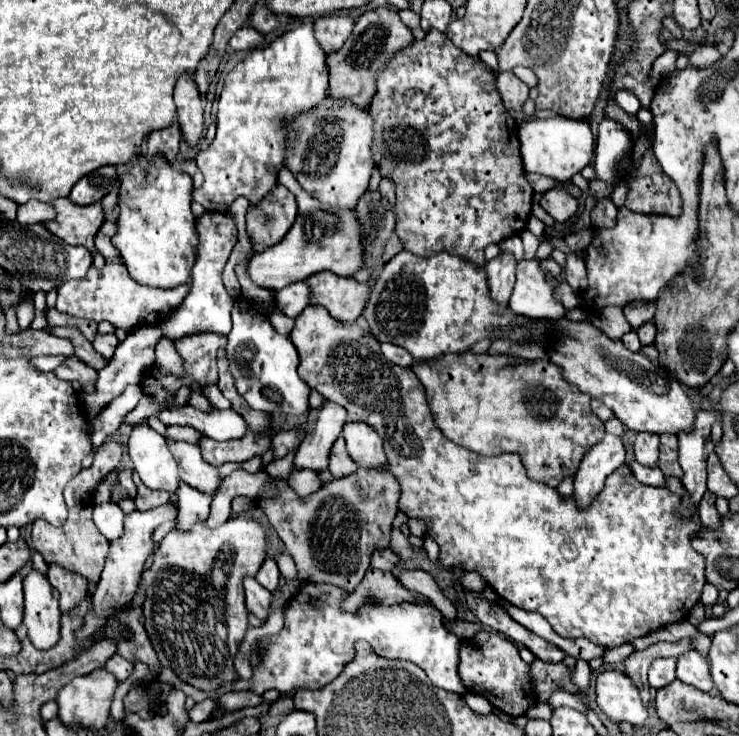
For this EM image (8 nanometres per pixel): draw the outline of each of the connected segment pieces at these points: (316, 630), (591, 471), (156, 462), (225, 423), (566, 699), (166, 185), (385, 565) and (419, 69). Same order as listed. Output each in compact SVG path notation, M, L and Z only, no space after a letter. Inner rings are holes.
M305 583L295 597L295 605L287 605L283 629L277 635L265 635L257 639L259 663L253 671L251 691L257 695L263 695L267 689L277 689L279 693L299 689L317 691L331 683L355 657L355 643L367 641L377 655L387 659L407 659L423 667L435 687L457 695L467 693L459 677L461 641L445 627L439 609L435 609L431 603L365 603L351 613L341 609L341 603L347 597L349 591L337 585ZM313 591L319 595L313 595Z
M605 433L605 437L587 449L575 473L575 499L579 507L587 507L593 497L603 489L605 479L625 461L625 447L621 437Z
M145 423L133 427L129 437L129 457L141 481L153 491L169 493L169 503L179 507L179 465L173 459L165 437Z
M185 405L181 409L163 409L157 413L157 419L163 425L191 425L199 433L205 433L215 441L239 439L247 431L243 417L233 409L225 409L225 411L215 409L211 413L205 413L193 409L191 405Z
M553 691L553 695L549 697L549 707L551 709L555 709L555 707L559 707L559 705L571 705L573 709L579 709L579 711L587 711L585 709L585 705L573 695L573 693L567 693L567 691Z
M159 153L153 157L137 157L135 165L119 175L119 219L117 233L111 241L137 283L171 289L189 281L195 263L197 231L189 207L193 181L187 173L173 169Z
M375 549L371 553L371 567L381 571L391 571L397 565L397 555L391 549Z
M431 29L425 39L413 41L407 49L401 49L395 53L395 57L389 61L389 65L379 73L377 77L377 93L369 105L369 113L375 117L375 141L373 141L373 153L377 161L377 169L381 171L383 177L389 177L395 181L397 187L397 219L399 225L395 227L395 233L399 241L403 243L403 249L431 257L439 251L447 251L449 255L457 255L465 261L471 261L477 267L485 267L485 247L491 243L501 243L507 237L519 235L527 227L527 219L531 215L531 205L533 205L533 187L525 179L525 169L521 163L521 153L519 153L519 137L517 137L517 123L511 119L507 113L497 89L495 89L495 73L477 57L467 57L457 49L451 39L445 37L445 33Z

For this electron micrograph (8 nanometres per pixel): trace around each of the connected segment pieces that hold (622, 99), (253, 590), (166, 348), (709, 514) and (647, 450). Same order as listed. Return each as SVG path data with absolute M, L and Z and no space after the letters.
M615 91L613 99L615 99L615 103L617 103L625 113L629 113L629 115L635 115L635 113L641 109L641 103L639 103L639 99L635 99L633 93Z
M245 577L243 579L243 587L245 587L245 605L247 609L259 617L259 619L267 619L269 615L269 603L273 593L263 589L253 577Z
M163 339L157 347L155 347L155 353L157 353L157 367L163 369L165 373L171 373L173 377L177 379L183 379L185 375L185 369L183 369L183 359L179 357L177 349L175 349L175 343L171 339Z
M709 491L703 495L703 501L699 503L699 519L701 519L703 527L707 527L707 529L721 527L721 515L715 509L715 495Z
M637 433L635 439L635 457L641 465L655 465L659 457L659 435Z

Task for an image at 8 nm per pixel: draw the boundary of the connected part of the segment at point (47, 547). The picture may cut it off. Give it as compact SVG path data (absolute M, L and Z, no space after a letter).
M107 439L103 445L97 447L95 451L95 459L93 465L85 471L81 471L71 485L67 485L65 489L65 503L69 509L69 517L61 527L53 527L43 519L37 519L33 523L33 547L45 557L45 561L57 561L59 565L63 565L65 569L71 569L79 575L83 575L89 583L97 583L103 571L103 563L105 563L105 555L107 555L107 545L109 541L99 533L99 529L95 529L95 523L91 521L91 509L93 509L93 493L95 487L99 485L99 481L111 473L113 469L117 469L117 465L121 463L123 457L123 447L121 443L117 443L115 439Z

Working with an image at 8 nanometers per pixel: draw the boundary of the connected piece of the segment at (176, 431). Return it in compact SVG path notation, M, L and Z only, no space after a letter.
M167 427L167 435L165 435L169 441L191 441L191 443L197 443L199 439L199 433L191 427Z

